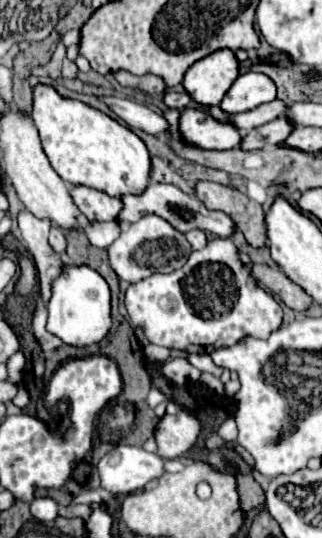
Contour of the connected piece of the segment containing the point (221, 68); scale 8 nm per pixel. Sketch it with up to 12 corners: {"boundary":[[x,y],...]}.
{"boundary":[[232,50],[192,64],[184,90],[202,106],[218,106],[238,76]]}

